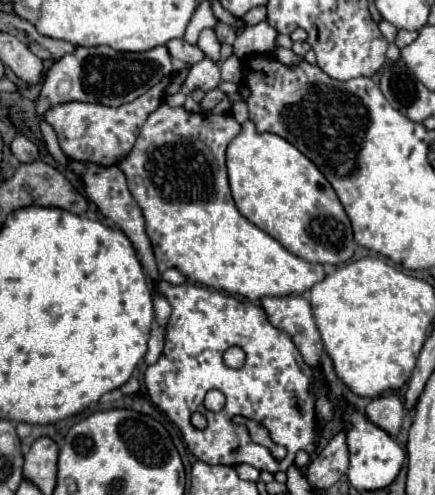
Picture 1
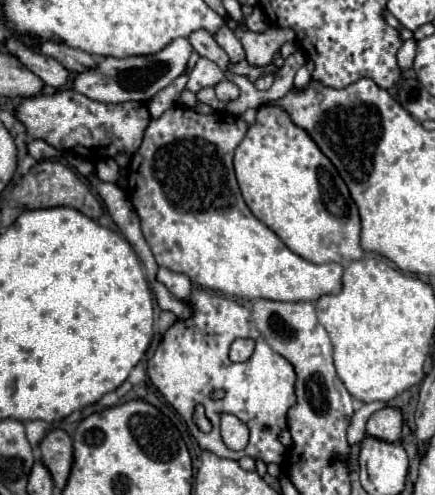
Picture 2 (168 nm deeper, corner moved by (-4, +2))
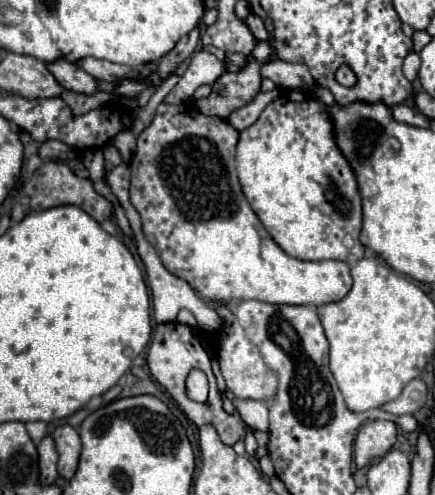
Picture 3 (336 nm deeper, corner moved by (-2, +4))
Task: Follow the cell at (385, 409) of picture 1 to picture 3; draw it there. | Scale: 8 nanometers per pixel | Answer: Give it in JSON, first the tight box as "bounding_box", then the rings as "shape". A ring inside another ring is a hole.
{"bounding_box":[353,420,397,468],"shape":[[[373,420],[359,428],[353,454],[357,468],[365,468],[375,458],[387,454],[397,440],[397,426],[387,420]]]}

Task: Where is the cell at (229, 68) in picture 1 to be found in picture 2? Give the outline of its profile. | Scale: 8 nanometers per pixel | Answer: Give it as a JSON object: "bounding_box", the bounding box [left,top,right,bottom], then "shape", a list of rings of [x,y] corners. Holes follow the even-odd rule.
{"bounding_box":[215,26,245,64],"shape":[[[221,26],[219,32],[215,34],[215,42],[217,42],[225,52],[227,52],[227,56],[229,56],[229,60],[233,60],[233,64],[245,60],[243,46],[241,46],[241,42],[235,38],[235,34],[233,34],[231,28]]]}

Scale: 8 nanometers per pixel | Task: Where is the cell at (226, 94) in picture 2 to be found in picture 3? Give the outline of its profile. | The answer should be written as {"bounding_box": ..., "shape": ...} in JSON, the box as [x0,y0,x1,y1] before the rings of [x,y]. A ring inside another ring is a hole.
{"bounding_box":[195,60,261,118],"shape":[[[249,60],[247,68],[237,72],[225,72],[213,84],[213,90],[207,98],[195,102],[203,114],[217,118],[229,118],[231,112],[249,104],[261,90],[261,62]]]}

